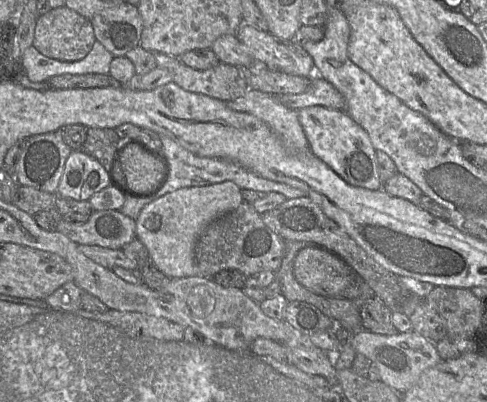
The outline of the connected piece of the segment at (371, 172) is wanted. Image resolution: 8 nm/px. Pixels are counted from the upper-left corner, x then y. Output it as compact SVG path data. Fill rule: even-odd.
M315 105L299 109L297 114L310 150L316 157L352 186L382 189L375 159L376 150L367 132L345 111Z

